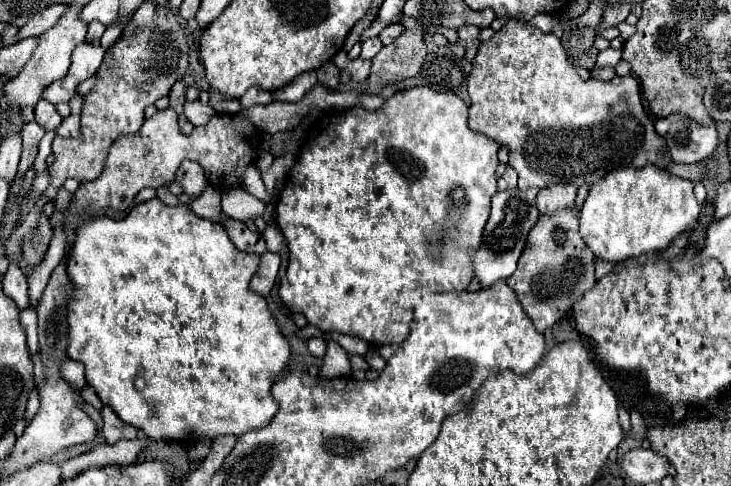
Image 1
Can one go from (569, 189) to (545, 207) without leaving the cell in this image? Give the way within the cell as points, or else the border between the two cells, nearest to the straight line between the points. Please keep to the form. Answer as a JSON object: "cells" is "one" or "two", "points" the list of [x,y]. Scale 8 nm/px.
{"cells":"one","points":[[565,196],[543,201]]}

